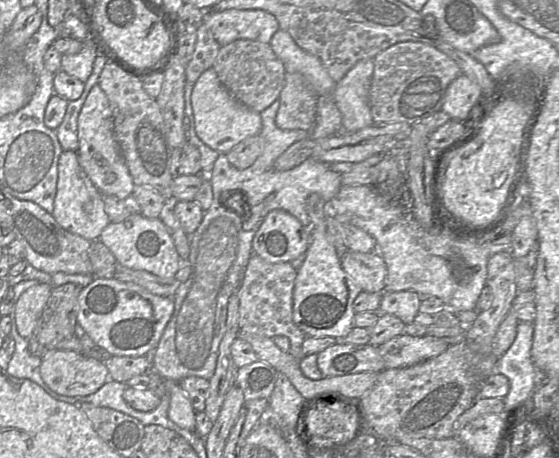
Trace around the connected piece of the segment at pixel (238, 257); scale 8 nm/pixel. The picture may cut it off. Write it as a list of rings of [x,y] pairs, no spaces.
[[[186,82],[184,86],[184,115],[190,119],[190,129],[186,134],[187,142],[194,145],[201,155],[201,175],[208,175],[213,189],[212,206],[204,211],[202,221],[195,232],[189,236],[189,263],[190,277],[177,289],[174,300],[174,312],[169,320],[163,335],[154,349],[152,369],[162,378],[179,382],[186,377],[201,377],[209,380],[214,375],[219,346],[226,331],[228,302],[235,290],[238,290],[243,279],[247,263],[253,254],[252,241],[269,212],[275,209],[284,210],[296,217],[307,229],[312,232],[312,222],[306,211],[306,202],[312,193],[318,193],[328,203],[334,198],[341,188],[341,174],[333,171],[328,165],[309,157],[302,164],[287,171],[278,171],[274,167],[276,159],[292,144],[311,136],[311,131],[282,130],[276,125],[276,115],[280,106],[277,98],[268,108],[260,113],[262,129],[259,132],[263,140],[263,152],[252,166],[239,170],[232,166],[226,154],[219,153],[207,146],[198,137],[195,130],[195,119],[191,104],[191,94],[194,84]]]

